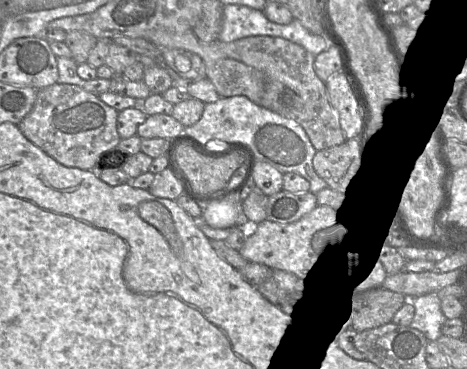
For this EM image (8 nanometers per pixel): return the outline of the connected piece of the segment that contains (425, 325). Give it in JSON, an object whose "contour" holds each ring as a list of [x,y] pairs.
{"contour":[[[437,292],[406,298],[410,299],[415,309],[410,327],[423,333],[428,341],[436,341],[442,335],[441,327],[446,320]]]}

